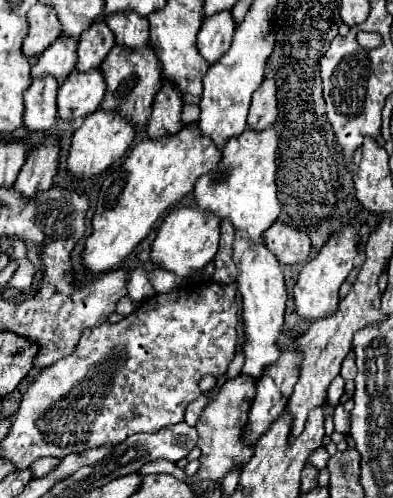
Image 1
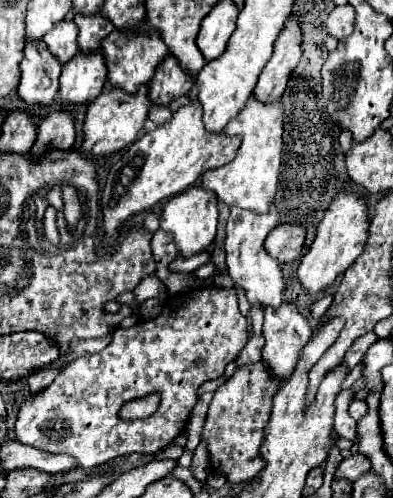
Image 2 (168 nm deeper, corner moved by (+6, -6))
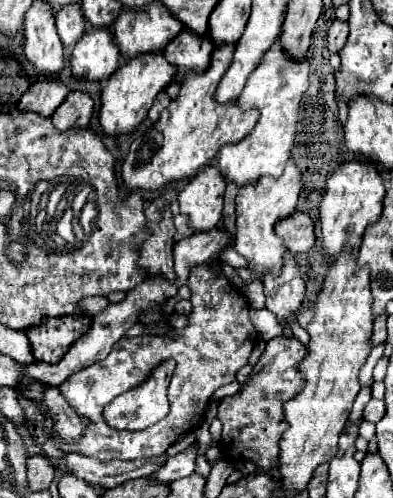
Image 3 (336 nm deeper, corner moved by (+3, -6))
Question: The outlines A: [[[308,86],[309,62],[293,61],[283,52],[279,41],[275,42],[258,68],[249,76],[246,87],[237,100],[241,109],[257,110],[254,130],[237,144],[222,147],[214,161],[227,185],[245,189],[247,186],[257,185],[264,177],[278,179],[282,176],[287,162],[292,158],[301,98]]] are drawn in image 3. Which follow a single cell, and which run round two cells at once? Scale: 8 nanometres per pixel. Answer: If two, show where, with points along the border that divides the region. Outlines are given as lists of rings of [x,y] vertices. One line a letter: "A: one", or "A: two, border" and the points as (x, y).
A: one

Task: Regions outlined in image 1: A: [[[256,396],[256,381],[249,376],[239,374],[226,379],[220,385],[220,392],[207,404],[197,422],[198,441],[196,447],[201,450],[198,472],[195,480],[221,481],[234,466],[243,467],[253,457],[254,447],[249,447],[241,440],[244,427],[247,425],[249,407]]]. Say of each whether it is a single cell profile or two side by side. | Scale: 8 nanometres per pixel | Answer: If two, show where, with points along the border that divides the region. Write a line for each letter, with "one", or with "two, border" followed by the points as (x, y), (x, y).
A: one

